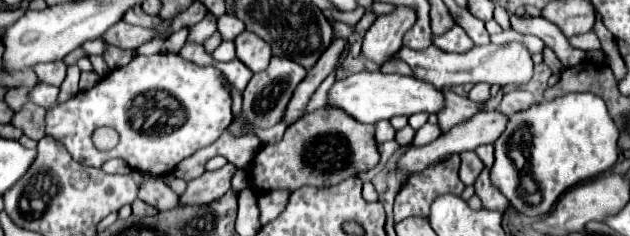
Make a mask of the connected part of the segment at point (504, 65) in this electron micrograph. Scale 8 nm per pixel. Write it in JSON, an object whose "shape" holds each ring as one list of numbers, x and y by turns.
{"shape":[[511,42,507,46,473,46,469,52,463,54,449,54,443,52,435,46,429,46,425,50,411,50,411,48,401,48,399,58,405,60,413,76,419,80,427,80,435,88,447,88,447,86,457,86,457,84,477,84,477,82,487,82,487,84,499,84,499,86,509,86,509,84,525,84,533,76,533,60,531,52,523,42]]}

